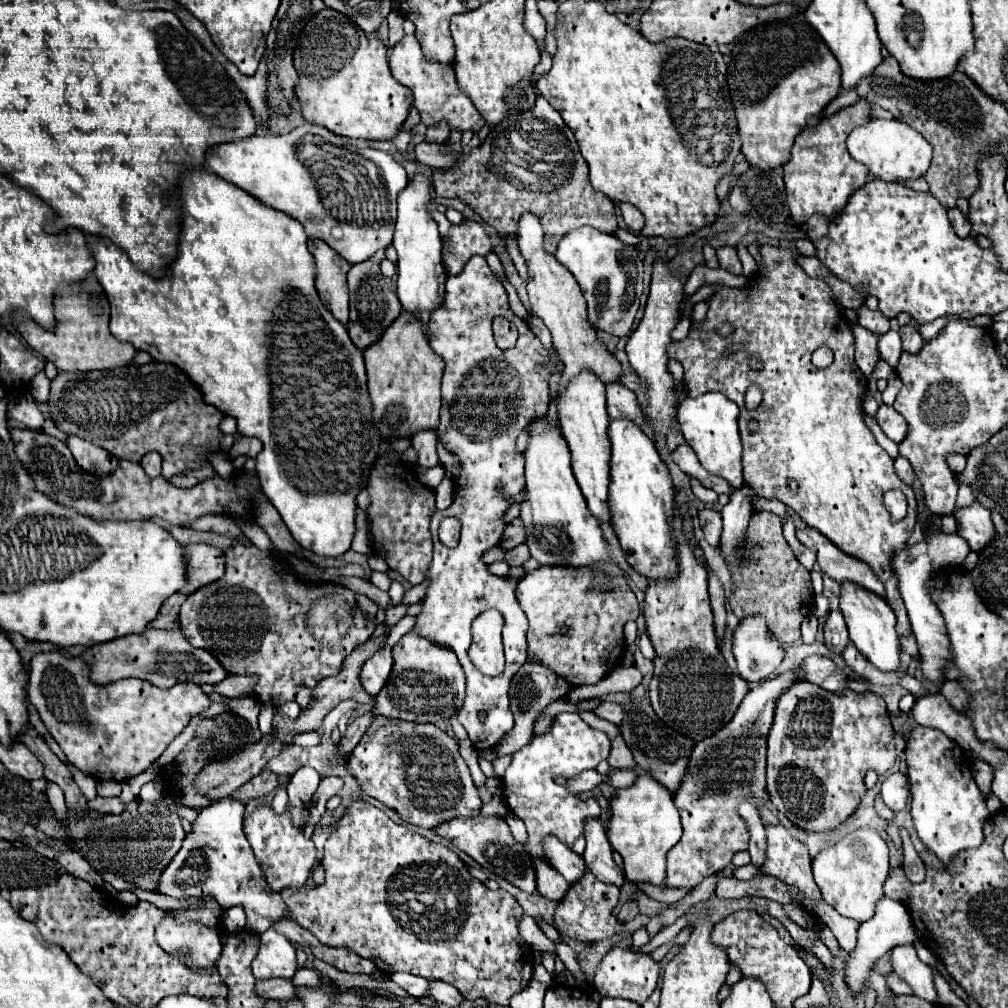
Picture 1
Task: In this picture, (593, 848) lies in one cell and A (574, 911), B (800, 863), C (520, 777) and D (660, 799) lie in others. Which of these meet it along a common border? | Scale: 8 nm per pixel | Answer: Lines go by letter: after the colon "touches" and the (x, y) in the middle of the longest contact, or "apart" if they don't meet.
A: touches (601, 880)
B: apart
C: touches (588, 820)
D: touches (609, 841)

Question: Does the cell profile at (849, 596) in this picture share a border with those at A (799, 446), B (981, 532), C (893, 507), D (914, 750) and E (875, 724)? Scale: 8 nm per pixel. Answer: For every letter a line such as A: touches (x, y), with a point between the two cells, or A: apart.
A: touches (895, 616)
B: apart
C: apart
D: apart
E: apart

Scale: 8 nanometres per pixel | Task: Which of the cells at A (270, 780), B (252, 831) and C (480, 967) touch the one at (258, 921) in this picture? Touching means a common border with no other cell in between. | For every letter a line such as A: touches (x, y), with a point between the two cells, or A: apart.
A: touches (238, 800)
B: touches (255, 859)
C: touches (283, 903)

